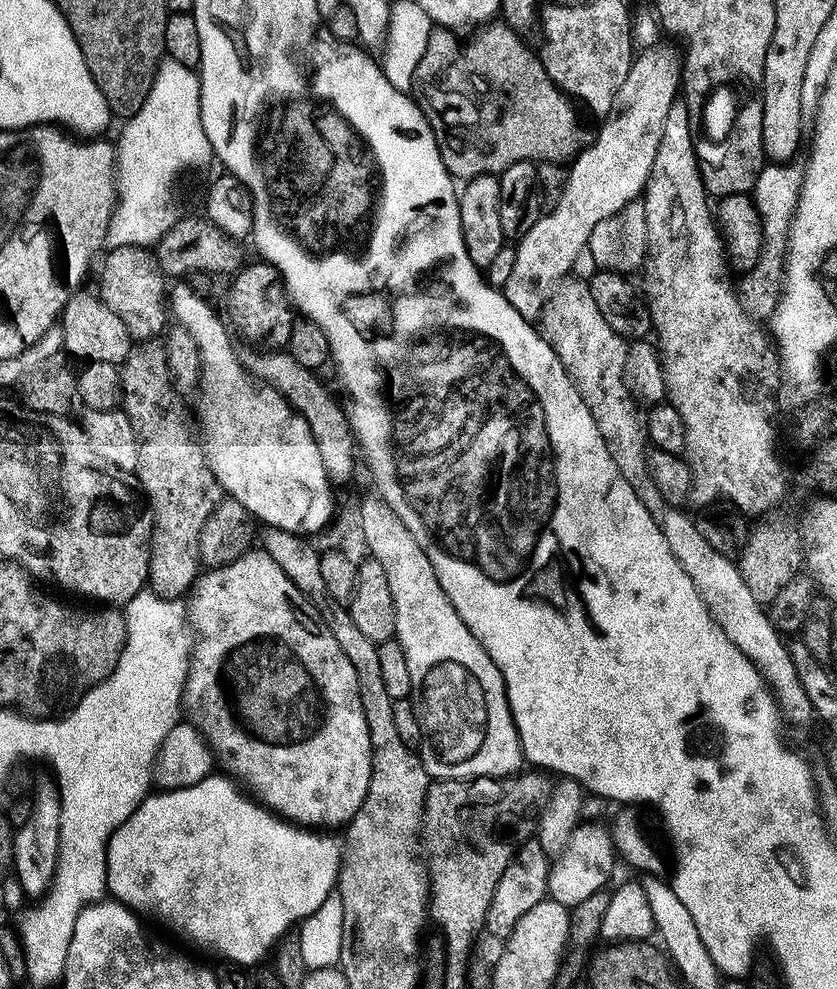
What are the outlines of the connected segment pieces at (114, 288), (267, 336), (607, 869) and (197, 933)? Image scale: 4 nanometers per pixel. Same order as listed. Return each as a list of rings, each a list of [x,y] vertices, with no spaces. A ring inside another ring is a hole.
[[[122,246],[107,253],[100,268],[99,295],[122,318],[128,335],[133,341],[151,340],[159,337],[164,323],[170,315],[170,304],[166,299],[166,277],[154,263],[154,256],[144,246]]]
[[[259,263],[252,264],[249,268],[241,267],[235,273],[236,281],[233,282],[232,289],[228,292],[229,317],[227,316],[227,319],[237,337],[240,335],[244,340],[257,340],[260,344],[284,346],[292,336],[294,323],[293,309],[290,307],[289,297],[286,295],[286,285],[280,271],[273,264]]]
[[[579,823],[570,834],[570,842],[566,842],[560,855],[551,861],[548,870],[548,896],[569,910],[575,908],[604,888],[602,886],[612,872],[612,863],[617,863],[617,860],[618,853],[612,845],[612,833],[605,825],[603,828],[600,824]]]
[[[224,774],[219,775],[209,775],[206,783],[195,790],[170,788],[153,791],[145,796],[144,801],[137,804],[136,809],[132,811],[132,816],[126,818],[126,822],[122,822],[122,826],[118,826],[118,830],[109,840],[107,891],[110,893],[111,899],[120,901],[121,904],[131,908],[141,917],[157,916],[158,919],[165,920],[172,928],[180,927],[200,948],[213,948],[218,955],[225,956],[226,959],[233,960],[236,964],[256,964],[267,952],[269,955],[273,951],[274,945],[285,935],[283,932],[292,923],[295,925],[314,915],[318,906],[322,906],[322,902],[326,902],[329,892],[337,887],[342,844],[337,837],[336,840],[332,837],[335,835],[294,824],[291,820],[284,819],[283,816],[277,816],[276,813],[264,807],[259,800],[249,795],[235,779]]]

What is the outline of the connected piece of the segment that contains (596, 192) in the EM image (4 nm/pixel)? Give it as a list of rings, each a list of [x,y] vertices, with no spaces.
[[[658,44],[647,54],[640,68],[649,72],[649,76],[636,76],[635,69],[628,70],[595,140],[587,143],[571,161],[557,202],[517,241],[516,263],[504,285],[504,293],[528,320],[537,319],[550,290],[587,249],[596,224],[615,217],[644,191],[666,116],[680,92],[682,65],[679,51],[672,46]]]

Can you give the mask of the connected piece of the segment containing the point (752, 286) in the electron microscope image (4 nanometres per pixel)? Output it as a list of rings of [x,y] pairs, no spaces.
[[[784,162],[765,163],[757,175],[754,189],[756,210],[760,215],[760,225],[764,231],[764,248],[758,262],[738,280],[738,295],[741,306],[759,322],[769,319],[779,304],[780,293],[784,289],[785,260],[788,256],[789,224],[792,221],[794,200],[800,190],[801,173]]]

